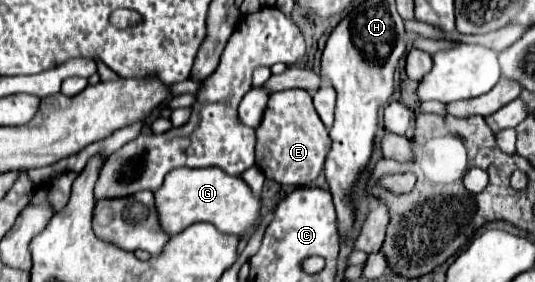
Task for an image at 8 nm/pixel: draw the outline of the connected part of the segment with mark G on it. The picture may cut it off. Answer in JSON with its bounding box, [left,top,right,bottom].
[154,168,260,238]

